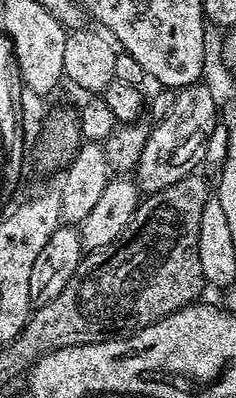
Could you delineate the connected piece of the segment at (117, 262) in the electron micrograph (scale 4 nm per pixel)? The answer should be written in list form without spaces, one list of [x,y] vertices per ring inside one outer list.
[[[187,175],[160,192],[140,199],[139,208],[122,234],[109,242],[109,246],[87,252],[65,290],[53,302],[45,302],[45,306],[32,311],[23,327],[27,340],[19,348],[27,348],[27,352],[35,348],[35,352],[45,353],[65,346],[117,340],[196,303],[205,289],[201,257],[197,255],[197,234],[201,234],[201,210],[205,210],[205,202],[213,196],[212,189],[211,192],[207,189],[206,178],[199,175]]]

